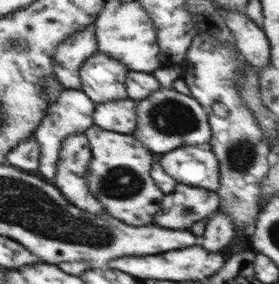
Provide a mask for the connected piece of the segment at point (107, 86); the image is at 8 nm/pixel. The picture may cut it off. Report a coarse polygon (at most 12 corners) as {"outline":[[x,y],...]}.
{"outline":[[105,53],[79,69],[95,103],[126,99],[129,69]]}

